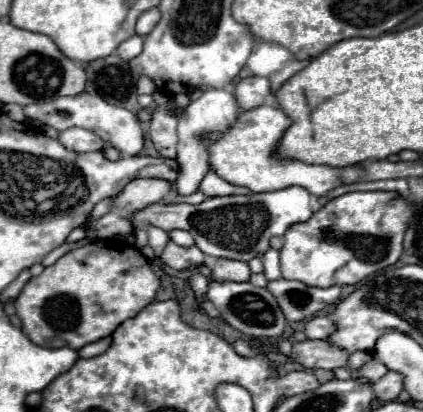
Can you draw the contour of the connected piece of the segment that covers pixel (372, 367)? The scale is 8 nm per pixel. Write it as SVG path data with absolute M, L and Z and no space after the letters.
M374 357L374 359L368 361L366 365L362 365L360 369L352 369L350 375L352 375L352 377L366 377L368 381L376 383L380 377L386 375L386 371L388 371L388 369L386 369L386 367L384 367L384 365Z

